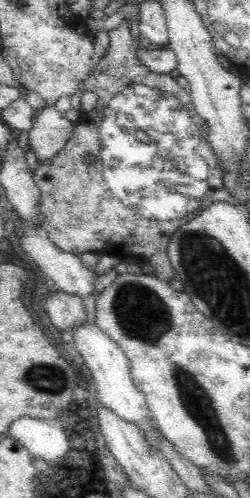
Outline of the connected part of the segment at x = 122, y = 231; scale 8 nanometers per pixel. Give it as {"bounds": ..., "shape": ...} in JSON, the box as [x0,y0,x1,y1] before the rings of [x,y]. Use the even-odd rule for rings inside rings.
{"bounds":[31,16,234,283],"shape":[[[125,16],[118,22],[118,27],[107,32],[109,44],[104,54],[88,71],[88,77],[82,80],[80,92],[92,92],[97,97],[95,107],[85,112],[88,125],[75,125],[72,135],[51,161],[48,164],[38,162],[37,167],[31,170],[40,190],[36,214],[40,216],[40,225],[49,233],[49,238],[60,251],[72,252],[77,256],[87,251],[97,251],[119,257],[123,261],[149,261],[156,269],[152,276],[169,283],[175,271],[167,258],[167,245],[176,227],[182,225],[182,217],[198,209],[207,189],[207,199],[204,199],[206,205],[215,201],[234,203],[234,199],[224,187],[220,187],[220,173],[218,177],[210,177],[206,182],[209,169],[220,169],[216,155],[204,153],[200,157],[196,154],[198,143],[207,139],[209,125],[188,104],[187,99],[190,97],[185,95],[187,88],[178,84],[175,74],[155,74],[136,58],[129,19]],[[92,129],[98,129],[96,137]],[[98,142],[101,159],[78,155],[80,147],[92,149],[94,145],[94,149],[98,149]]]}

